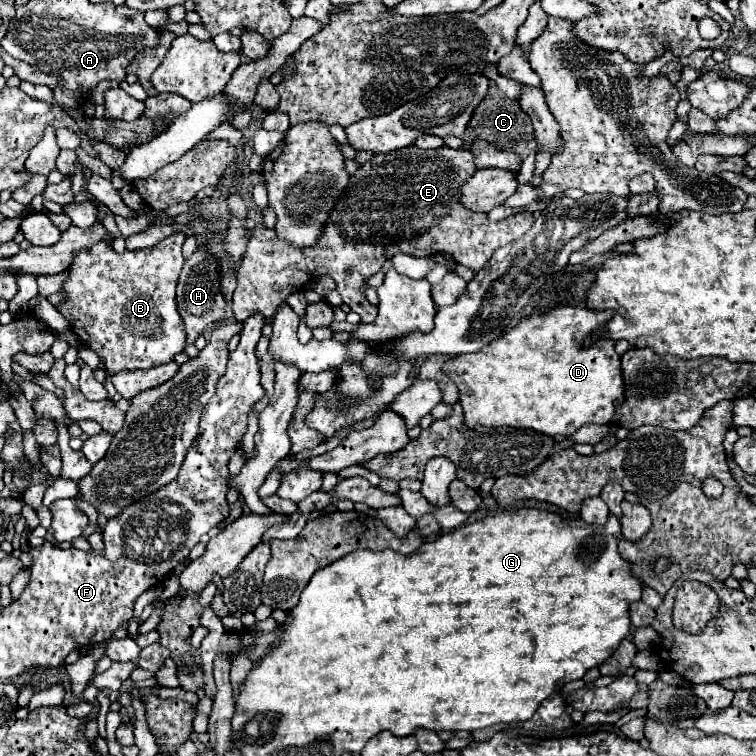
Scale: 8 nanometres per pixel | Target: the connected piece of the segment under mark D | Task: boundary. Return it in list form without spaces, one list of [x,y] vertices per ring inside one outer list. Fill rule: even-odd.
[[[560,305],[560,307],[544,307],[544,311],[536,311],[536,313],[532,313],[530,317],[526,317],[526,319],[522,319],[516,327],[512,327],[504,337],[498,337],[498,339],[494,339],[492,343],[488,343],[488,347],[482,347],[480,351],[476,351],[476,353],[472,353],[472,355],[454,355],[454,357],[450,357],[444,365],[442,365],[442,369],[444,369],[444,373],[456,383],[456,387],[458,387],[458,399],[460,399],[460,405],[462,405],[462,409],[464,409],[464,425],[466,427],[478,427],[478,425],[482,425],[482,427],[504,427],[504,425],[508,425],[508,427],[524,427],[524,429],[534,429],[534,431],[540,431],[540,433],[544,433],[544,435],[564,435],[564,437],[568,437],[568,435],[572,435],[572,433],[576,433],[582,425],[586,425],[586,423],[598,423],[598,425],[604,425],[604,423],[610,423],[612,421],[612,417],[614,417],[614,413],[616,413],[616,405],[614,405],[614,401],[620,401],[622,397],[624,397],[624,383],[622,383],[622,367],[620,367],[620,357],[618,357],[618,353],[614,351],[614,341],[610,339],[610,337],[606,337],[606,323],[608,323],[608,319],[612,317],[612,311],[592,311],[592,309],[584,309],[584,307],[570,307],[570,305]],[[588,335],[594,335],[594,337],[598,337],[596,341],[594,341],[594,345],[590,345],[590,347],[584,347],[582,343],[584,343],[584,337],[588,337]]]

